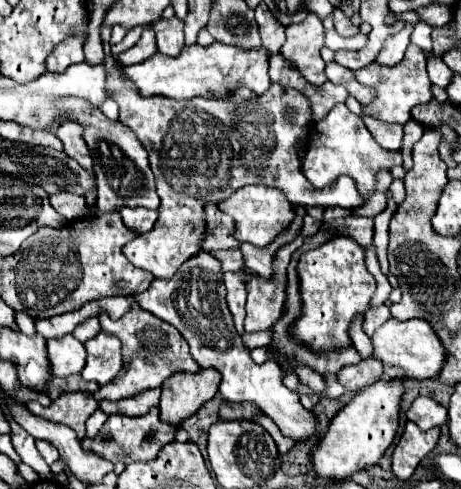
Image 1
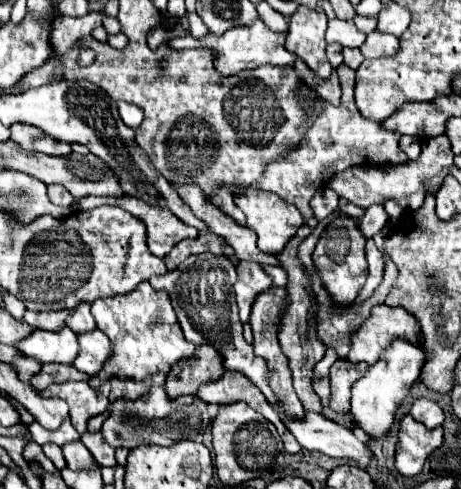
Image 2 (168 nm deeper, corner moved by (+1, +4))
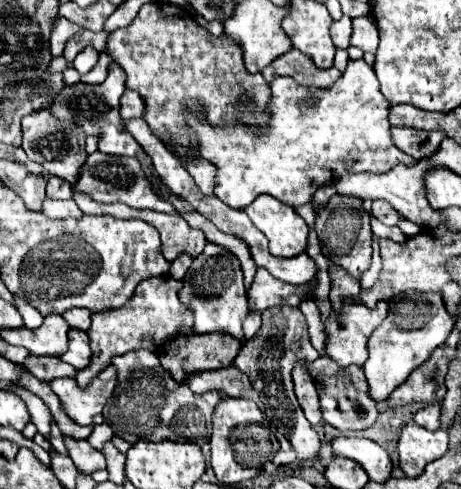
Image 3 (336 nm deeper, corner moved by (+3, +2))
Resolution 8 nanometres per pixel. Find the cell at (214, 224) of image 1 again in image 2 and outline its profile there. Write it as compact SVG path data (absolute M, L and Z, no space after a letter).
M216 190L216 194L212 196L212 204L214 204L216 208L222 206L222 210L224 210L226 216L230 216L230 218L236 220L238 224L246 226L246 218L244 218L244 214L234 206L234 196L232 196L230 190Z

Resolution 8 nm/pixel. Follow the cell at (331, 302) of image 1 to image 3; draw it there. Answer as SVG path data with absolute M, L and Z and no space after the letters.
M334 194L318 212L316 226L322 252L332 260L336 266L346 268L352 276L362 276L362 272L370 266L372 256L372 228L370 228L370 212L364 210L362 200L356 196Z

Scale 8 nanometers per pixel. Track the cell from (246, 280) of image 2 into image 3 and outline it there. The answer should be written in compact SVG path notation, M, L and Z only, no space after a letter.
M258 268L252 288L248 290L248 304L252 310L260 312L278 304L300 306L302 300L314 300L314 286L314 282L292 286L288 282L276 280L270 272L264 272L264 268Z

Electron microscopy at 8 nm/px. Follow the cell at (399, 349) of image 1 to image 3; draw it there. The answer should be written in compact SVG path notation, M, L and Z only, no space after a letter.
M378 302L376 308L368 308L364 304L344 304L340 310L332 310L326 320L328 324L324 328L326 330L326 342L324 342L326 356L336 360L336 364L340 364L342 368L350 364L362 366L368 358L368 336L372 334L372 328L376 328L376 324L384 320L386 314L388 314L388 302Z

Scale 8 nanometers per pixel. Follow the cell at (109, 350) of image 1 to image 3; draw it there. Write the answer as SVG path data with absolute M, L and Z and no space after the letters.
M72 328L68 332L68 350L60 356L60 360L72 364L76 370L88 366L88 360L92 358L92 350L90 350L90 340L88 334L84 330Z

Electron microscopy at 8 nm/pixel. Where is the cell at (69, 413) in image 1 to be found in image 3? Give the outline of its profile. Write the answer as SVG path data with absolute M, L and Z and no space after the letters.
M110 364L108 368L104 368L96 378L92 378L92 382L84 390L76 384L74 378L72 380L68 380L68 378L52 380L50 386L56 392L56 396L60 398L68 416L72 420L76 420L78 424L88 426L88 424L92 424L92 418L102 412L104 404L108 402L108 398L114 392L116 366Z

